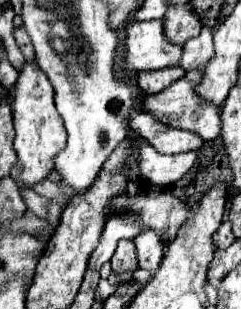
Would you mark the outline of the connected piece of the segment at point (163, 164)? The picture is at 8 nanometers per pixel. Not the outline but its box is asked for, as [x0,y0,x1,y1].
[140,144,196,186]

